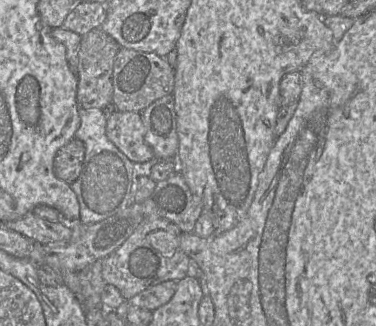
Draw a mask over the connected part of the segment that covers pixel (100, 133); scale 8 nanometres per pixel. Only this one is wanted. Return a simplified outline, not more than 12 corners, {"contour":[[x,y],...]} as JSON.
{"contour":[[79,107],[85,146],[70,184],[79,223],[131,203],[134,163],[107,137],[102,109]]}

